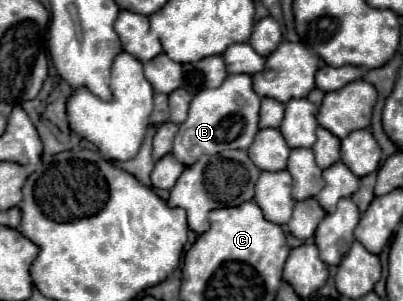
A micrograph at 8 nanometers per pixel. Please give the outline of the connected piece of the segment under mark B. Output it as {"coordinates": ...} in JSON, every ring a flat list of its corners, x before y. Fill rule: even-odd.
{"coordinates":[[229,74,219,88,197,92,189,106,187,120,179,126,173,140,173,154,185,166,191,166,203,154,219,154,223,150,247,150,259,130,259,102,249,74]]}

